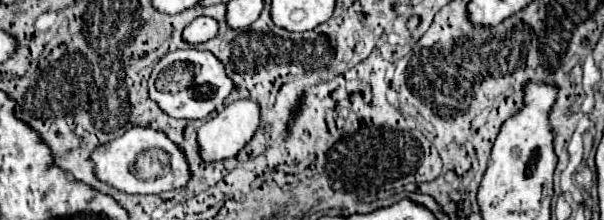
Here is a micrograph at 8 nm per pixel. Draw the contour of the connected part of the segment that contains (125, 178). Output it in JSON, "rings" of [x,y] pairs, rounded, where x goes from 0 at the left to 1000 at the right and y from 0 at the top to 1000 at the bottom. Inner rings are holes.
{"rings":[[[215,582],[205,618],[162,664],[152,700],[159,800],[212,882],[265,882],[305,855],[315,809],[308,700],[265,591]]]}

